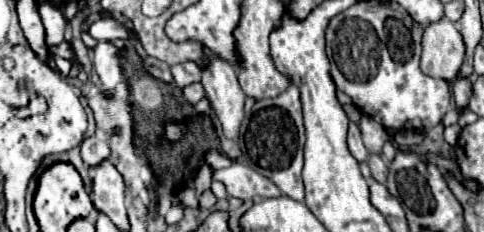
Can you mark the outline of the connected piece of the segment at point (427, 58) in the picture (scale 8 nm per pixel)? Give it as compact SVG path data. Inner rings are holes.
M443 18L425 28L421 70L427 76L451 82L463 64L463 56L465 42L451 20Z

